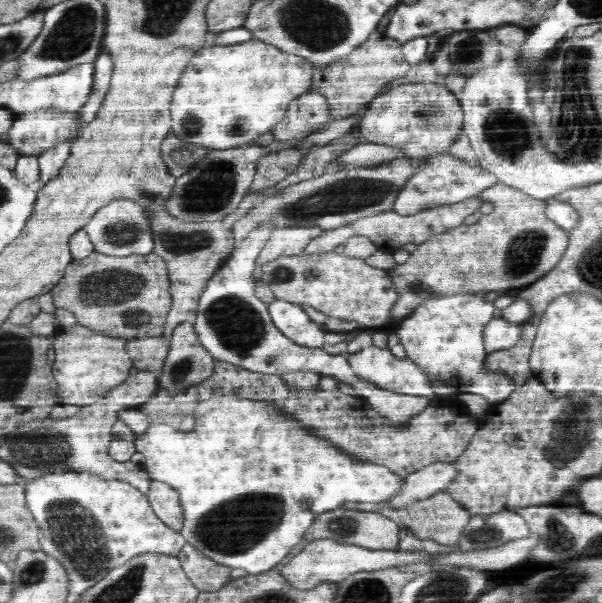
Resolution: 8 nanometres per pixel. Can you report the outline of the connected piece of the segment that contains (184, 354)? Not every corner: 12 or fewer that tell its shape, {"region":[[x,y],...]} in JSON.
{"region":[[190,323],[169,339],[158,389],[172,398],[211,377],[217,360]]}

